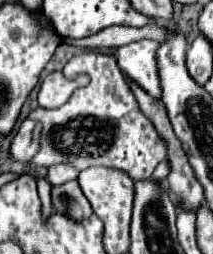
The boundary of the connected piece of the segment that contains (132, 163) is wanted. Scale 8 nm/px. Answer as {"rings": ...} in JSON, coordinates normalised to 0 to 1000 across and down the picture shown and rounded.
{"rings":[[[399,201],[343,232],[296,272],[315,311],[399,280],[427,319],[418,335],[352,350],[333,390],[277,429],[164,429],[146,469],[202,484],[192,587],[174,618],[146,626],[155,650],[239,657],[268,642],[324,642],[371,673],[474,650],[587,673],[624,713],[690,705],[718,689],[746,634],[775,626],[775,555],[737,539],[718,476],[690,476],[662,445],[624,358],[606,350],[568,280],[540,280],[540,224],[474,217],[446,201]]]}

